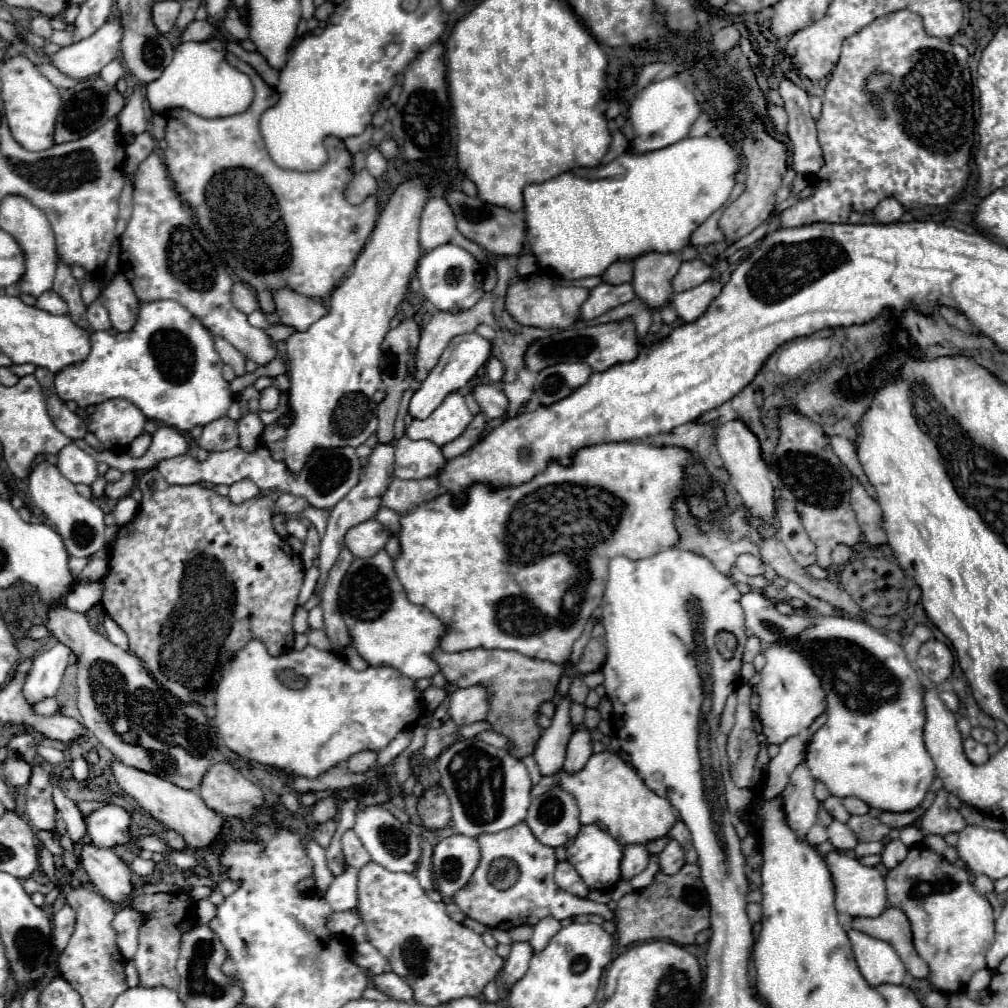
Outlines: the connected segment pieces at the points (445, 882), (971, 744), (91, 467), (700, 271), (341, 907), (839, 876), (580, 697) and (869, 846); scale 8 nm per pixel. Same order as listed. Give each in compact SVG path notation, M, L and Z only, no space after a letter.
M450 835L434 847L434 881L442 899L450 899L462 889L480 863L478 843L466 835Z
M966 737L966 739L964 739L964 753L966 753L966 757L968 757L974 765L982 765L982 763L986 763L988 757L990 757L986 745L974 741L972 737Z
M70 443L60 449L58 453L58 471L72 483L86 483L92 485L98 477L96 461L92 455L82 451L78 445Z
M700 259L686 261L686 263L682 263L678 275L674 277L672 289L674 289L674 293L678 293L678 291L688 291L688 289L698 287L698 285L702 285L704 281L712 279L712 273L714 273L712 267L706 265L706 263L700 261Z
M346 867L342 875L334 877L332 885L326 891L326 901L334 911L350 911L358 905L356 881L358 881L358 869L354 867Z
M842 851L826 853L824 861L832 873L832 883L836 891L836 909L840 913L848 913L852 917L878 917L886 909L884 877L874 867L866 867L856 857Z
M574 677L570 685L570 699L576 703L584 703L586 697L588 697L588 687L582 683L580 677Z
M876 841L876 843L858 843L856 849L854 849L854 853L856 853L856 857L864 857L864 855L880 853L882 849L884 849L884 845L880 841Z

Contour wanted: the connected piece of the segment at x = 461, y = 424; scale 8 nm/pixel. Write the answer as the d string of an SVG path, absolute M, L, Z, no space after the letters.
M454 391L440 403L438 409L434 409L428 419L412 419L406 429L406 435L408 439L426 439L442 447L462 435L470 421L472 413L466 407L464 395L460 395L460 391Z

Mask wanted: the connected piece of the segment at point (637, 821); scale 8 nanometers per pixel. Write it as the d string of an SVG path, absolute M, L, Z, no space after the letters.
M602 751L588 759L586 767L578 775L566 775L564 771L558 777L542 777L538 785L532 787L532 797L540 797L542 793L550 791L552 785L562 783L562 787L574 795L580 807L580 823L594 823L602 829L608 829L614 839L622 845L646 845L658 837L666 837L672 825L676 823L676 813L672 805L650 791L638 773L616 753Z

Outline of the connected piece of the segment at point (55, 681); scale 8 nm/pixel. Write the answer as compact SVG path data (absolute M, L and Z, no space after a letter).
M56 643L52 649L48 649L46 653L38 655L34 659L34 665L26 677L24 683L24 697L28 699L28 703L36 703L44 697L54 697L64 669L70 663L70 647L64 643Z

